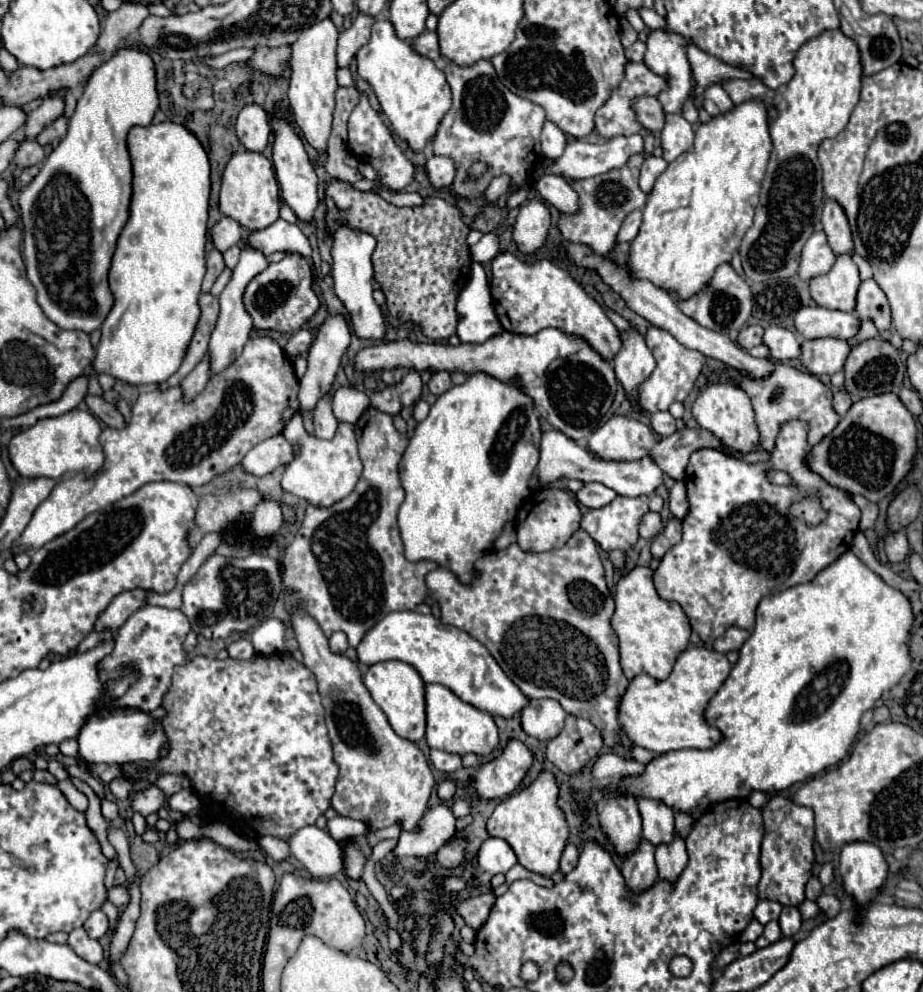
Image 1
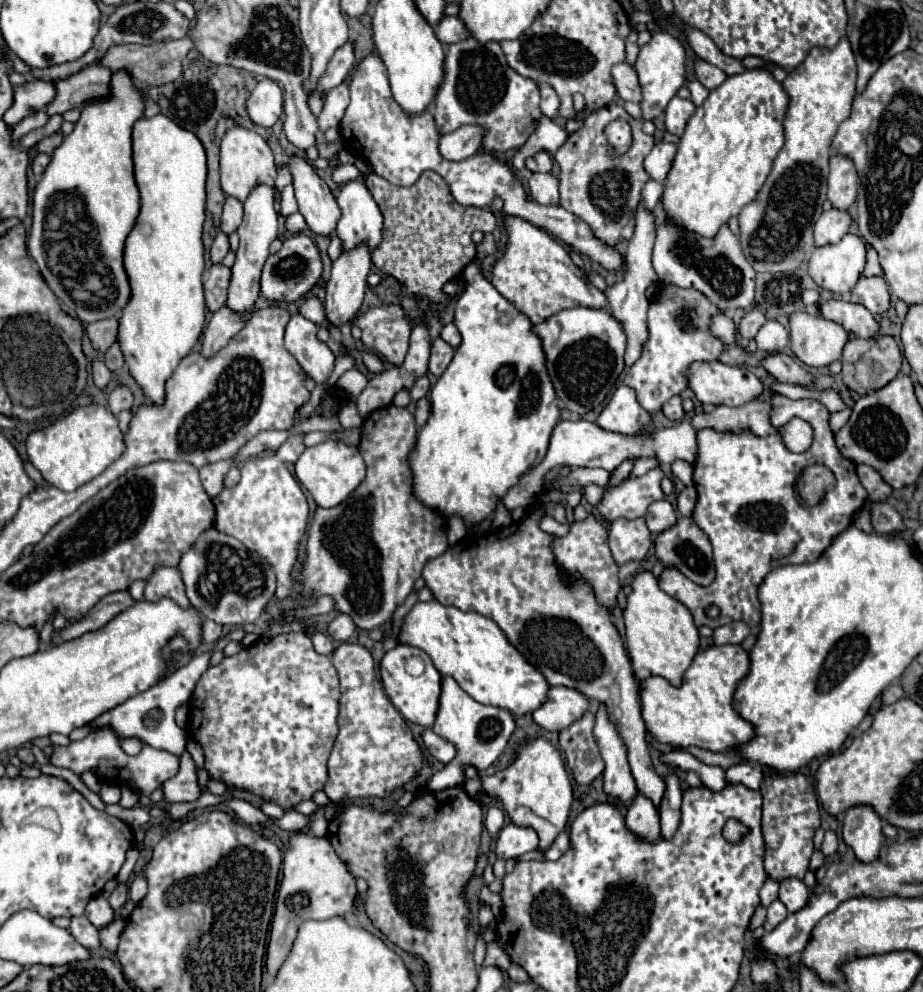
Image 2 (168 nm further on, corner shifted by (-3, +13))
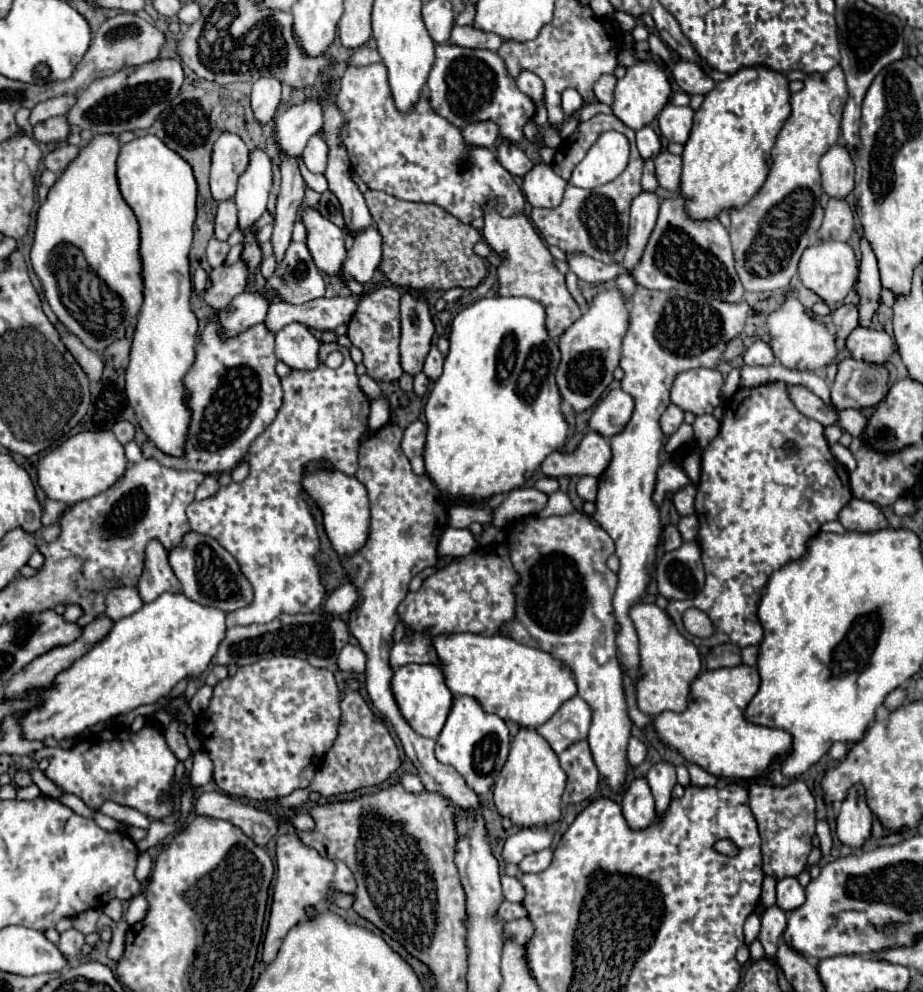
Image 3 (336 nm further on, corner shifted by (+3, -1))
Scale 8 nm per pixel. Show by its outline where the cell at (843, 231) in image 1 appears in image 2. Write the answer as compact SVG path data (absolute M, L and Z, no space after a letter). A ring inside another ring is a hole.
M831 154L831 172L829 172L829 200L835 208L847 210L857 198L857 170L849 156Z

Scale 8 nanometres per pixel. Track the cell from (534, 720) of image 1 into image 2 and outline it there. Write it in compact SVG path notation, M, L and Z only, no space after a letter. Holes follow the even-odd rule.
M553 686L549 690L549 700L533 712L533 718L541 728L549 732L561 732L577 722L589 708L591 702L581 692L565 686Z

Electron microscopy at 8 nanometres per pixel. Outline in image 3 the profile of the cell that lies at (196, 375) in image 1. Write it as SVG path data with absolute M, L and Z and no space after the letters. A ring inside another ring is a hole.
M245 290L237 298L231 300L231 304L217 312L217 324L223 330L231 330L231 334L241 334L249 330L255 324L261 324L267 316L269 302L263 294L255 294L251 290Z

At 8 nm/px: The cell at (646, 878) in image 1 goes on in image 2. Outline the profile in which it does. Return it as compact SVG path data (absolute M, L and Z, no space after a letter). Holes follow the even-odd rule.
M641 792L629 804L625 820L627 828L631 828L631 832L635 832L637 836L643 836L643 840L659 840L659 812L655 804Z

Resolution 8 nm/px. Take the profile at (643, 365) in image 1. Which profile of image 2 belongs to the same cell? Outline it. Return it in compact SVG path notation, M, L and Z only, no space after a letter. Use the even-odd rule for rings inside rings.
M639 204L637 212L635 212L635 232L627 244L627 254L625 254L625 272L623 272L623 280L615 282L613 286L609 286L603 294L611 306L613 316L623 324L625 332L627 332L627 340L629 346L625 350L625 366L631 366L637 358L639 352L643 348L643 340L647 340L647 308L649 308L649 298L647 298L647 288L657 280L657 274L651 266L651 250L653 250L653 242L655 242L655 214L651 210L647 210L643 204Z

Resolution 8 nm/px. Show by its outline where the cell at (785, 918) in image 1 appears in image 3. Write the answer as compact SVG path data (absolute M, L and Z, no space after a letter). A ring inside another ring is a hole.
M783 878L777 882L777 906L785 912L793 912L805 904L805 890L799 886L797 878Z

